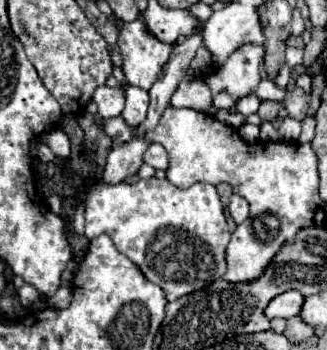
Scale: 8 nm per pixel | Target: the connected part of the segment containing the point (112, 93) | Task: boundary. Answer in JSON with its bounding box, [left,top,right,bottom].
[93,86,125,120]

